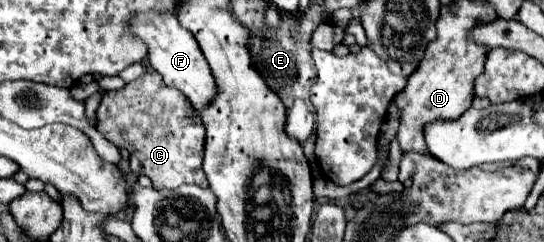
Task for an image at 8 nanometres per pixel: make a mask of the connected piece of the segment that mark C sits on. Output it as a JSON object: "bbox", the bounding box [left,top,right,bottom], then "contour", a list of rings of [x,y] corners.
{"bbox":[96,71,208,189],"contour":[[[146,71],[118,91],[108,91],[96,111],[98,131],[116,147],[130,151],[130,167],[138,175],[152,179],[156,189],[176,189],[184,183],[208,187],[202,171],[206,129],[200,113],[178,91],[164,85],[156,71]]]}

